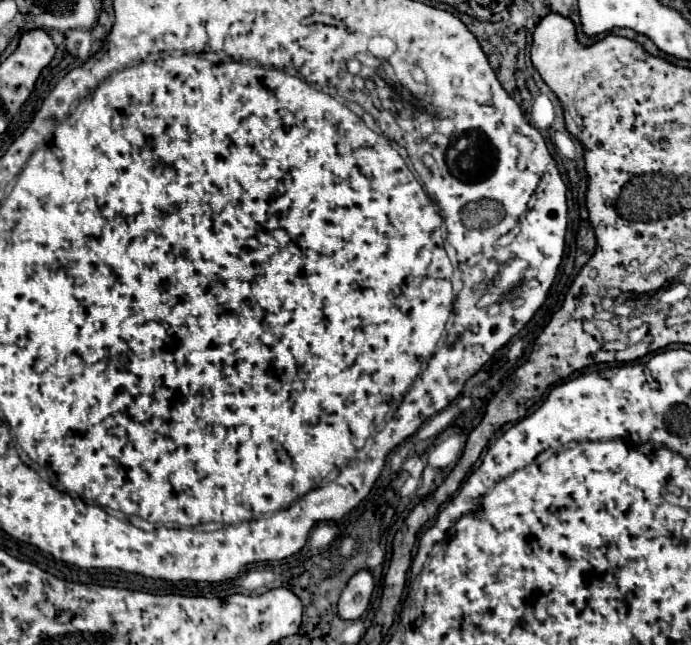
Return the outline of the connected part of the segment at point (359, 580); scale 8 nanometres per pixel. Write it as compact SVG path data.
M358 571L348 581L348 585L344 587L344 591L340 595L340 601L338 601L340 619L346 619L346 621L358 619L366 611L366 607L370 603L372 589L374 589L372 573L370 571Z

